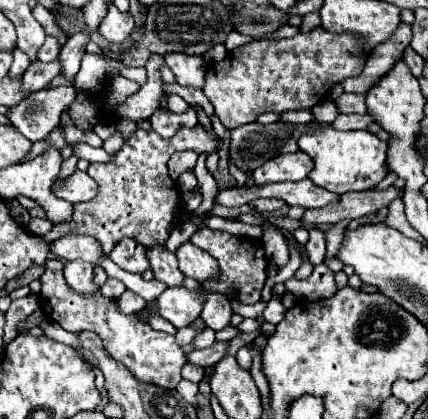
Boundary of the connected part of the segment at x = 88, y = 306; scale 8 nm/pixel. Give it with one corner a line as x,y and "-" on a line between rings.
51,259
45,265
47,265
47,271
41,277
43,287
41,287
39,299
41,299
43,311
49,315
51,321
59,323
65,331
71,331
71,333
81,333
85,329
95,331
101,337
107,353
115,361
121,361
137,379
149,381
165,389
177,387
177,383
181,381
181,367
185,365
187,357
181,351
181,347
175,343
173,335
151,329
149,323
145,323
143,319
137,319
137,313
131,313
131,315
121,313
117,307
117,301
103,297
101,291
93,295
73,291
63,279
61,261

